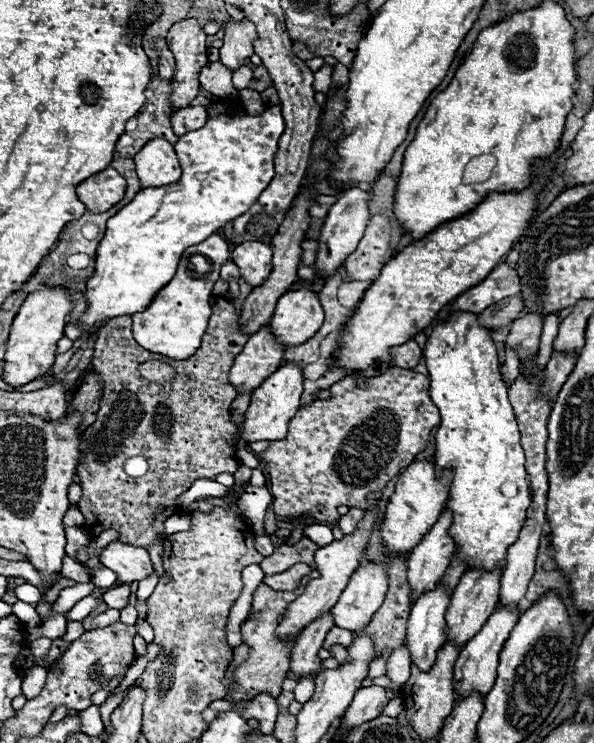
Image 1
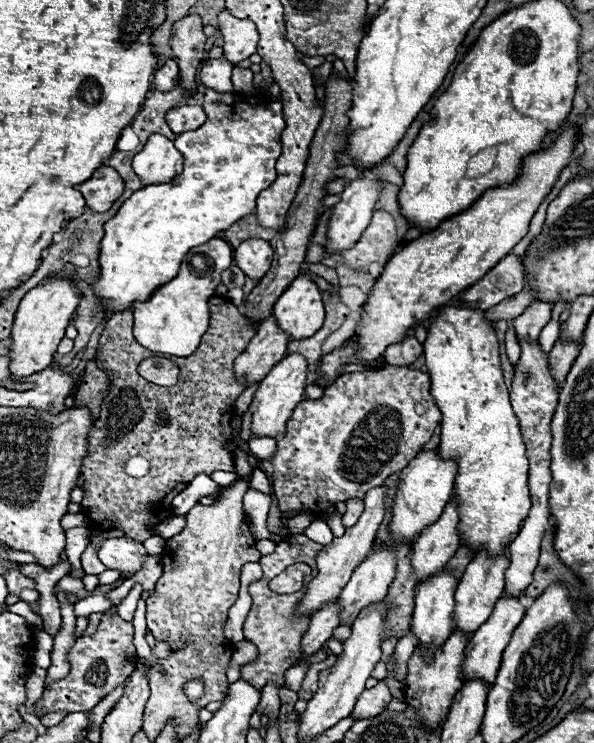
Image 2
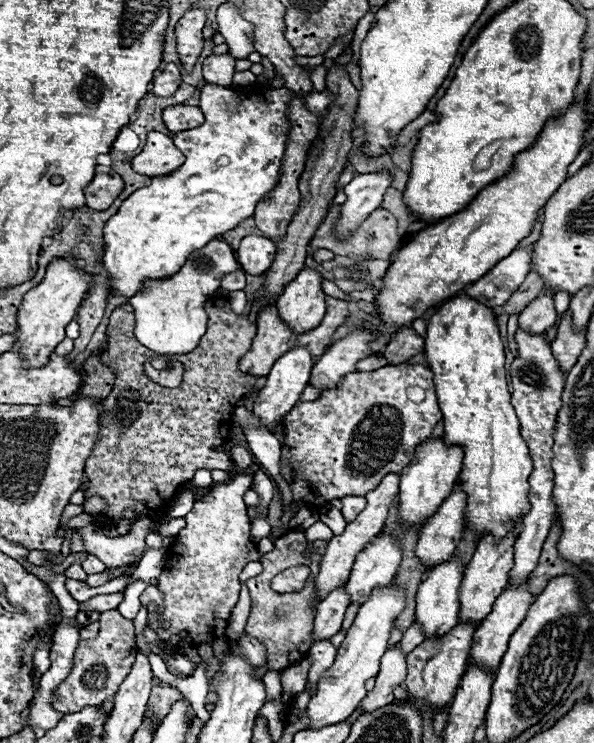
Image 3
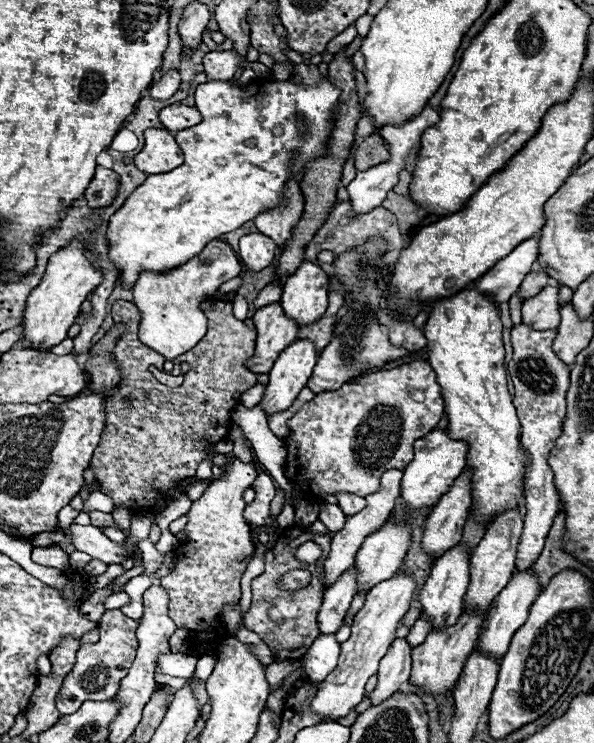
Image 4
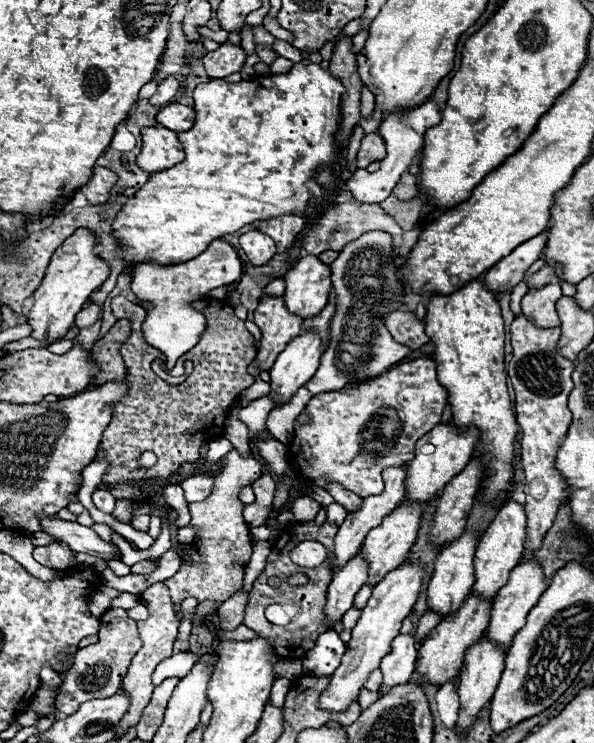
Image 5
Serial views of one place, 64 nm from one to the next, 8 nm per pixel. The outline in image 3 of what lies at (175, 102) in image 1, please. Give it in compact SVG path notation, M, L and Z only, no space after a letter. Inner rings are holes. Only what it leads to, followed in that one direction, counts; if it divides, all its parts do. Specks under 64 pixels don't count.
M190 8L176 24L176 42L180 62L186 70L192 70L202 52L202 28L206 26L206 12L202 8Z

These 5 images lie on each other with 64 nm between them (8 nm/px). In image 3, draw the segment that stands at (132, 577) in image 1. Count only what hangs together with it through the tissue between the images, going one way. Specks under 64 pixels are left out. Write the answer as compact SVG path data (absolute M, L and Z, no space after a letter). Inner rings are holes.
M140 518L132 524L132 532L118 538L108 538L100 528L84 526L76 528L82 536L84 550L102 560L108 568L120 568L136 564L144 554L144 538L154 530L154 520Z

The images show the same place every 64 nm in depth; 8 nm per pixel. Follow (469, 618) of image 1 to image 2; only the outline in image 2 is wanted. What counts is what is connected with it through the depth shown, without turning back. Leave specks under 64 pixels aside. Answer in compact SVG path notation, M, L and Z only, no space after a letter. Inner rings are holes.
M508 544L504 546L504 552L500 556L490 556L486 550L480 550L474 556L474 560L468 564L468 568L456 588L456 610L454 610L456 628L472 634L476 628L480 628L480 624L484 624L484 620L488 620L496 600L504 594L504 574L508 570L508 566L510 566Z

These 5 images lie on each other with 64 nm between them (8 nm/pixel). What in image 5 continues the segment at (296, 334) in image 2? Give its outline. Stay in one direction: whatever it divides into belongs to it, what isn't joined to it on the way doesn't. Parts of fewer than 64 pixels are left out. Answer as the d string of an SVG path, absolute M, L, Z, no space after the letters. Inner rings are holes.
M302 256L294 268L284 274L286 292L284 300L290 312L298 316L314 316L328 302L332 288L330 266L320 262L318 256Z

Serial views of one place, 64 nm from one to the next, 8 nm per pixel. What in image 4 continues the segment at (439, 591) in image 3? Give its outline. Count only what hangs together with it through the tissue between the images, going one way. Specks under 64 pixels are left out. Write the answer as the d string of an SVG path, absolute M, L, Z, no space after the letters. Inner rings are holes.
M456 544L454 548L450 548L440 558L434 560L430 578L420 590L422 616L432 620L434 628L444 628L444 624L456 624L464 608L464 594L468 590L468 584L470 584L470 548L466 544Z

